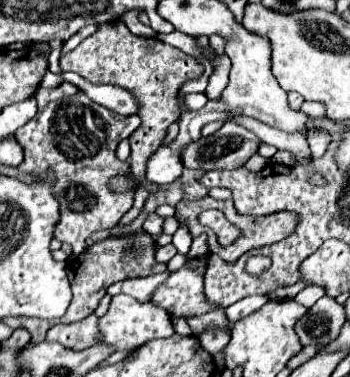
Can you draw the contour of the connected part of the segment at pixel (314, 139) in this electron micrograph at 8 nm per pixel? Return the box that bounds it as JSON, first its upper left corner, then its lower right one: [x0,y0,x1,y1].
[309,132,331,158]

